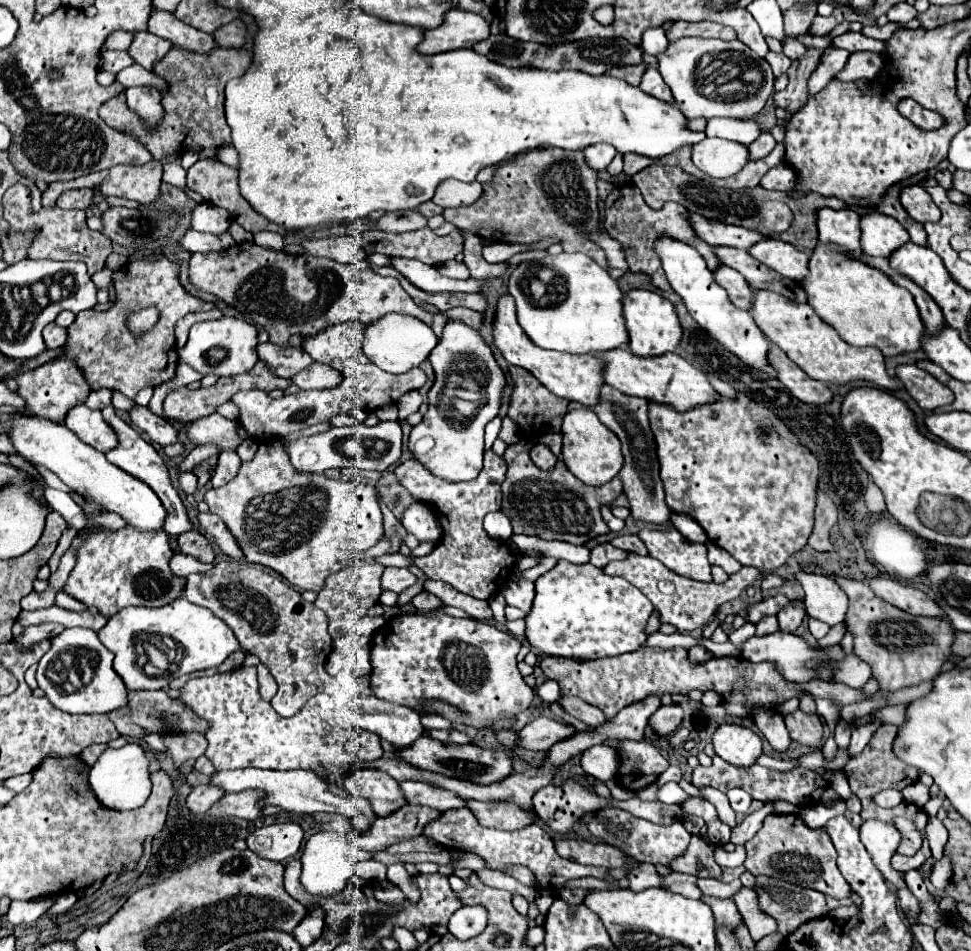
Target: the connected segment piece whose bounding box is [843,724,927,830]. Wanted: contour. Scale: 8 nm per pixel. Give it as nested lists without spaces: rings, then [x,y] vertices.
[[[883,724],[875,734],[873,738],[869,740],[869,744],[865,746],[865,750],[861,754],[857,754],[855,758],[851,758],[847,762],[847,766],[843,768],[845,774],[849,776],[849,786],[853,790],[853,794],[857,794],[861,798],[861,804],[863,804],[863,810],[860,815],[863,820],[869,820],[869,818],[877,818],[877,820],[883,820],[883,822],[893,822],[895,816],[905,816],[907,820],[911,820],[917,830],[923,830],[925,828],[925,822],[927,822],[927,814],[921,810],[921,808],[907,808],[907,810],[891,810],[879,807],[872,800],[873,794],[881,792],[881,790],[887,790],[887,788],[895,788],[895,790],[903,790],[905,786],[913,784],[919,776],[919,772],[911,766],[905,766],[903,762],[899,762],[893,754],[891,754],[891,742],[895,738],[895,730],[897,726],[893,724]]]

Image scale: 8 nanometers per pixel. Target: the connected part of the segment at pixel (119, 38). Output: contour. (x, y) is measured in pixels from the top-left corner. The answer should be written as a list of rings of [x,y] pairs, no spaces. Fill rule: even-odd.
[[[117,30],[117,32],[109,34],[105,46],[107,46],[107,50],[127,50],[131,38],[133,38],[131,32],[121,32],[121,30]]]

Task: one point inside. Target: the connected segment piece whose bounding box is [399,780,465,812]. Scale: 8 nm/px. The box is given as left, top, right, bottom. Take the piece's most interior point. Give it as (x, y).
(415, 792)

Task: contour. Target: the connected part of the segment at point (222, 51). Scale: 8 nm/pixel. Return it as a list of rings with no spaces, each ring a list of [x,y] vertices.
[[[173,46],[169,54],[165,54],[153,68],[155,74],[167,80],[167,90],[163,92],[165,104],[165,122],[161,122],[161,130],[157,134],[145,134],[141,120],[127,108],[123,93],[111,98],[99,108],[99,116],[111,124],[113,128],[127,130],[145,144],[145,148],[153,154],[155,160],[165,154],[179,152],[183,154],[187,148],[201,150],[201,158],[215,158],[217,148],[231,144],[231,130],[225,122],[225,84],[237,76],[241,76],[251,66],[253,54],[245,48],[221,48],[215,46],[207,54],[197,54]]]

